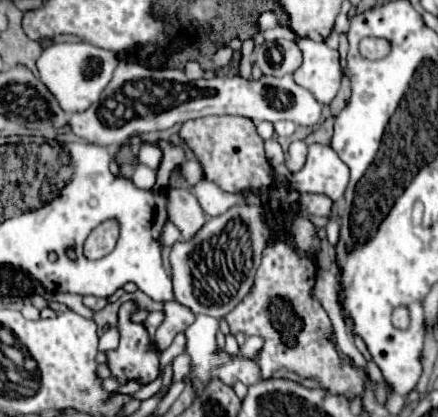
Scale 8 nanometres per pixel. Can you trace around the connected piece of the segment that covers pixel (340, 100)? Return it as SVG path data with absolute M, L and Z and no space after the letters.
M344 78L342 80L342 86L340 86L340 90L338 90L338 94L334 96L334 100L330 102L330 114L332 116L338 116L340 114L340 110L346 106L346 102L348 102L348 96L350 96L350 80L348 78Z

